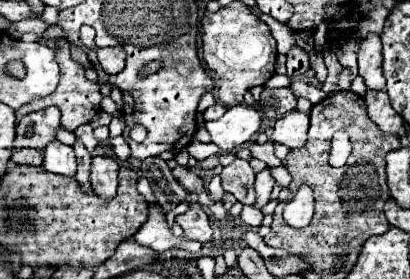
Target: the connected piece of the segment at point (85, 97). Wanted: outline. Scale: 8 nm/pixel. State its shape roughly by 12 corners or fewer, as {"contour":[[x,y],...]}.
{"contour":[[57,40],[61,80],[53,94],[31,100],[21,116],[57,106],[61,126],[75,130],[101,110],[99,84]]}

